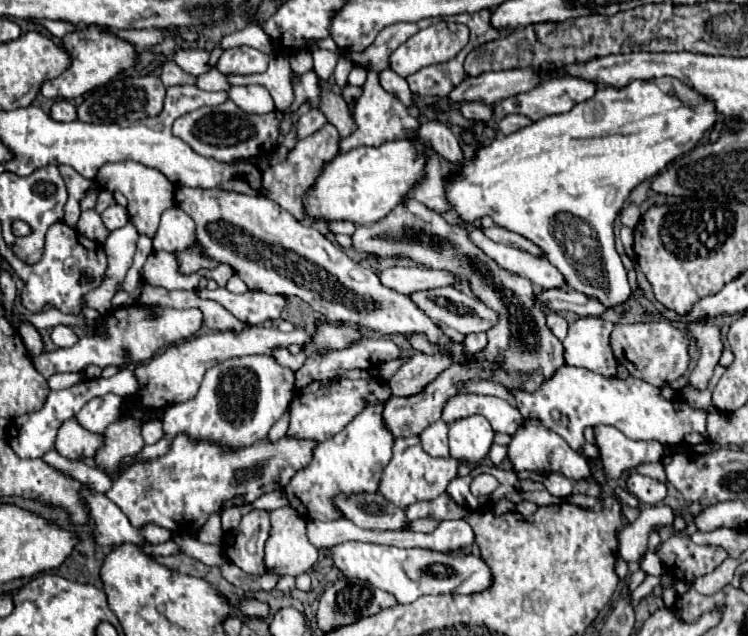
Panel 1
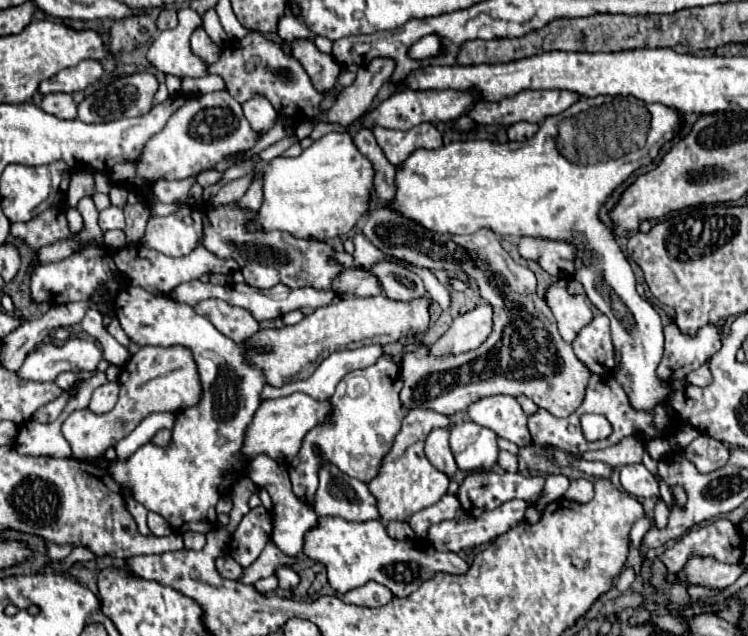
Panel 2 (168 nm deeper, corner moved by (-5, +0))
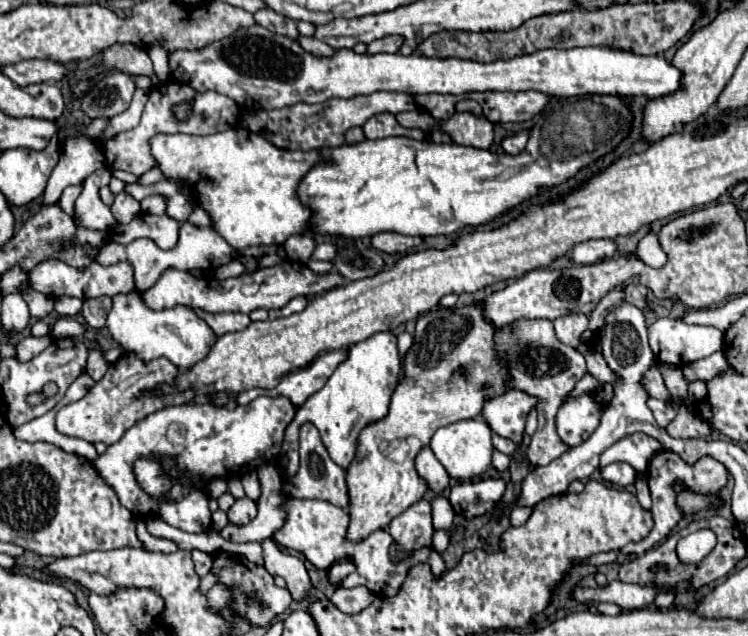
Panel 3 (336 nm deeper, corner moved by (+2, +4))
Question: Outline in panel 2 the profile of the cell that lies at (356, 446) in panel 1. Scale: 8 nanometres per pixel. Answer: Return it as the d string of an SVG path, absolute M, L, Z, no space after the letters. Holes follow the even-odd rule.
M381 356L375 366L365 370L349 372L337 386L331 396L333 416L331 424L323 424L313 428L297 454L297 458L289 464L289 476L293 484L295 496L305 504L315 504L317 476L325 462L331 462L341 472L351 478L371 482L379 474L379 466L383 456L391 450L395 434L401 430L401 422L405 418L403 404L399 400L399 392L403 388L399 364Z

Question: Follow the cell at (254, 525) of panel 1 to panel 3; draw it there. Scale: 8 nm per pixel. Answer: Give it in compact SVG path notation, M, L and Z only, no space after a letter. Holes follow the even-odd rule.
M238 498L228 510L228 520L234 524L246 524L256 516L256 502L250 498Z

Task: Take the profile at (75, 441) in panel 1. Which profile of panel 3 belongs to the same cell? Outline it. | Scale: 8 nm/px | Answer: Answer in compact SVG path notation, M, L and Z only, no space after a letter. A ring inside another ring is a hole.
M124 354L114 364L110 364L104 378L100 382L96 382L94 388L82 400L60 408L60 412L56 416L56 428L66 436L82 438L82 440L92 442L92 444L104 442L110 446L110 444L118 442L122 438L122 434L130 426L134 426L138 420L142 420L144 416L152 414L156 410L162 410L166 406L180 406L180 402L192 402L194 400L192 390L174 392L174 394L162 396L162 398L142 394L142 390L150 390L158 382L172 384L176 374L178 374L178 368L172 362L168 362L166 358L142 362L134 354Z

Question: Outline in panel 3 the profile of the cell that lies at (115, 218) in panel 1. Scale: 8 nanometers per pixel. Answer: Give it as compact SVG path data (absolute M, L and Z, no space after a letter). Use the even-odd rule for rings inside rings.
M100 168L98 172L94 172L92 176L88 176L82 184L82 192L76 198L76 206L74 206L74 222L78 226L84 226L88 230L112 230L112 226L116 226L116 220L110 212L110 208L100 200L98 190L100 186L94 184L94 178L98 176L110 176L106 168Z

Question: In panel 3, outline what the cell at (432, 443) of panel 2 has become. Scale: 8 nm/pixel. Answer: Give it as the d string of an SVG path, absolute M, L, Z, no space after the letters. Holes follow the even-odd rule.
M430 446L422 448L416 456L416 472L420 474L420 478L426 480L428 488L436 494L442 494L448 484L450 484L450 476L444 470L444 466L438 462L438 458L434 456L434 452L430 450Z

